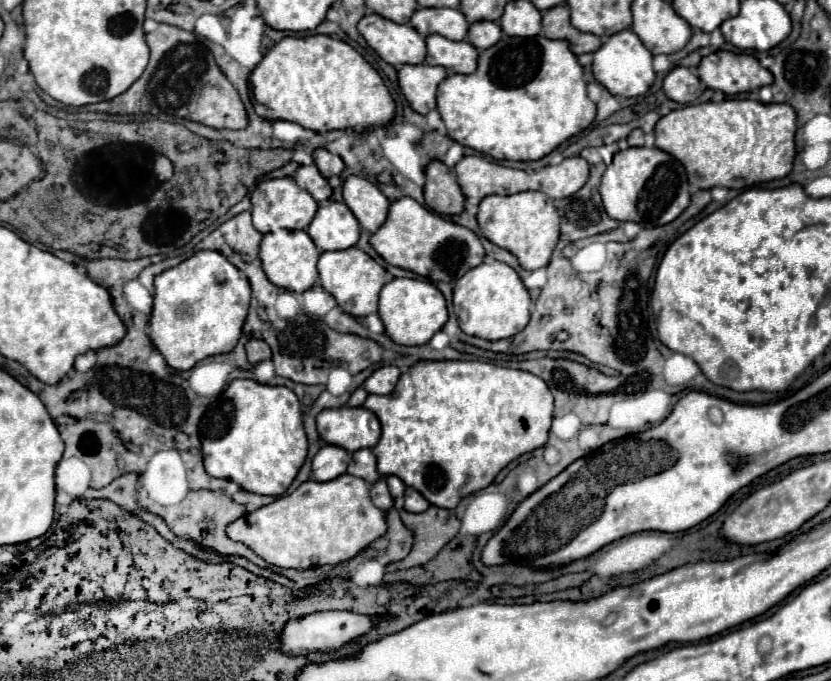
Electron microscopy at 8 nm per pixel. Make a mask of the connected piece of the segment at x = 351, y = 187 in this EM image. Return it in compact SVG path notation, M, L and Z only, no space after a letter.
M350 176L344 182L344 202L360 226L370 234L374 234L388 218L390 200L366 178Z

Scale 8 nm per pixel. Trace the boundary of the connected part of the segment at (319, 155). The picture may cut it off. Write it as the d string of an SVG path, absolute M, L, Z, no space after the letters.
M316 150L314 152L314 164L318 166L318 170L322 172L322 176L330 178L330 176L338 176L344 170L344 162L340 156L330 154L328 150Z

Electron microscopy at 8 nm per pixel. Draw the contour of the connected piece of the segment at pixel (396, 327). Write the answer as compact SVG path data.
M394 278L388 282L380 292L380 306L378 314L384 322L386 334L396 342L404 346L420 346L426 344L448 320L446 300L442 292L428 280L418 278Z

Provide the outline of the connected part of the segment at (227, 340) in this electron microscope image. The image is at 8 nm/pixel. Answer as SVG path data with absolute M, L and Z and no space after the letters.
M196 252L178 266L158 274L154 286L156 294L148 336L170 368L186 372L208 356L228 354L236 348L248 316L252 292L248 278L220 252Z

